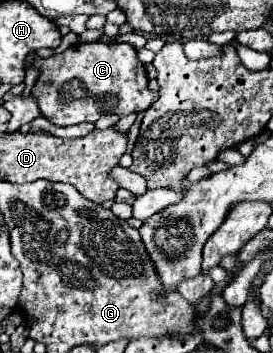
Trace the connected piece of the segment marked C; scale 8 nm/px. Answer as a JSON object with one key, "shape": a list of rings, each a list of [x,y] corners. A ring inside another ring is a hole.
{"shape":[[[78,42],[62,54],[38,58],[34,66],[42,72],[32,92],[38,92],[38,106],[42,116],[56,126],[72,126],[82,122],[96,124],[102,116],[108,114],[138,114],[148,110],[158,98],[158,92],[154,94],[148,88],[146,68],[138,60],[136,50],[124,42]]]}

